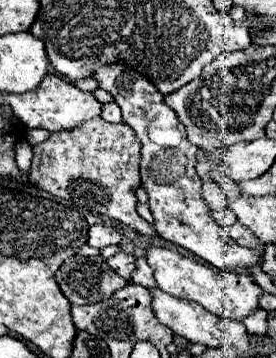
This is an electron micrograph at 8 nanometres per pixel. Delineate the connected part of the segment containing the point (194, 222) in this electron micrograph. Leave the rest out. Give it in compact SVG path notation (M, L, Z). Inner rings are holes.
M123 63L105 65L97 69L93 77L99 81L101 89L115 97L115 103L123 111L123 121L141 141L141 183L149 195L157 235L205 259L219 271L247 271L249 267L259 265L259 249L237 245L229 237L229 231L213 221L209 207L201 199L201 179L195 171L199 149L189 143L185 127L177 119L175 111L163 103L163 95L143 75Z

